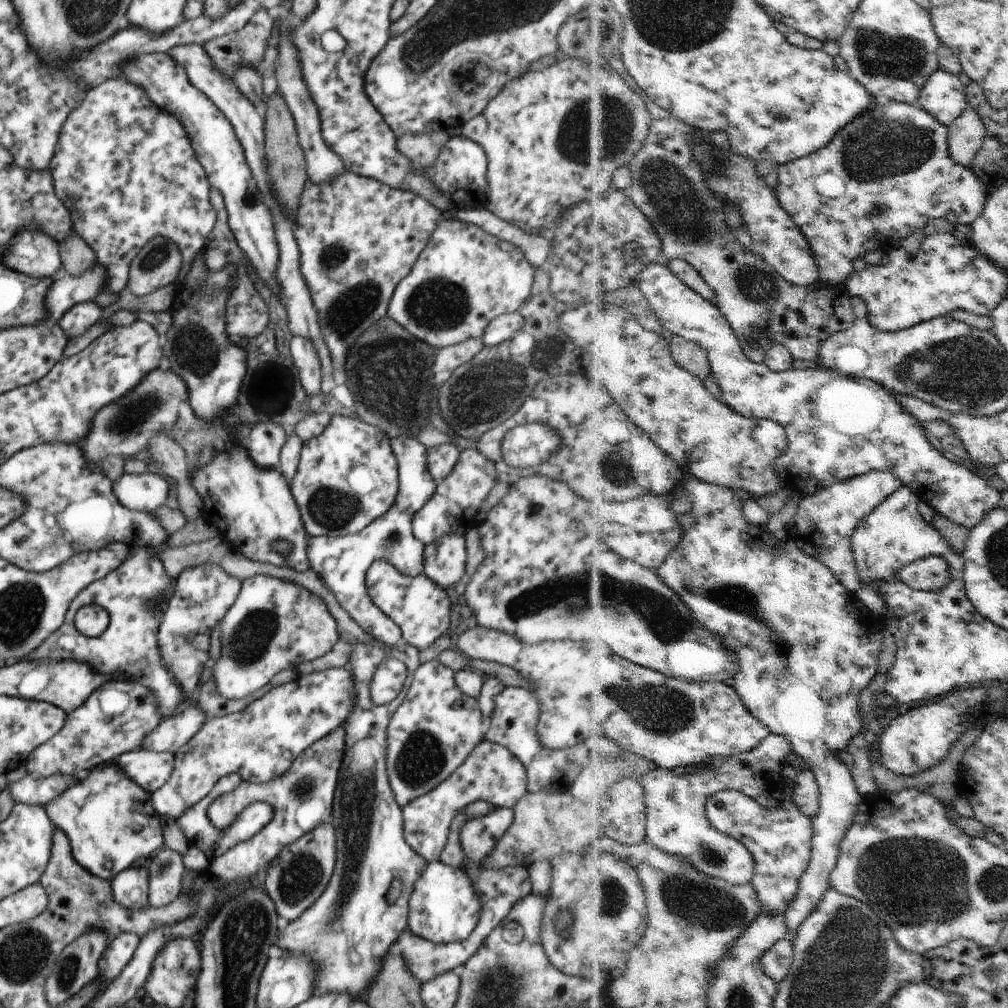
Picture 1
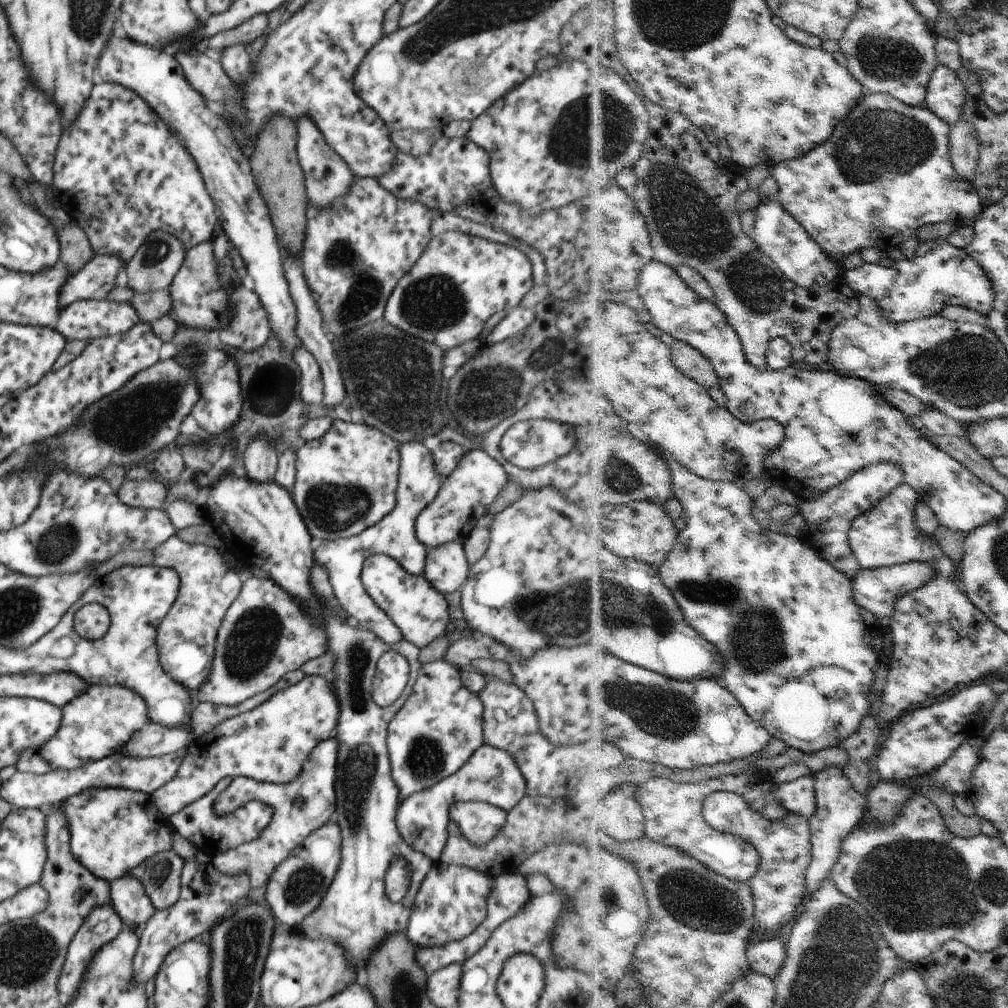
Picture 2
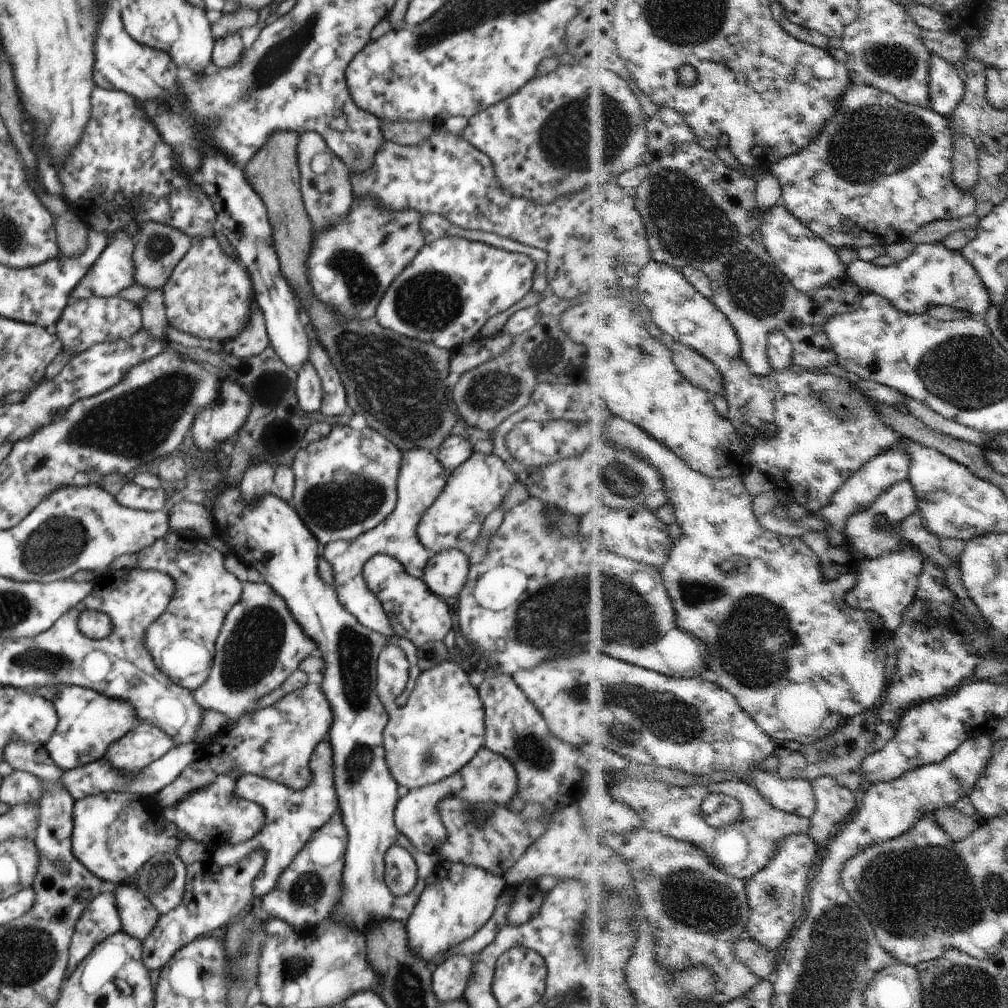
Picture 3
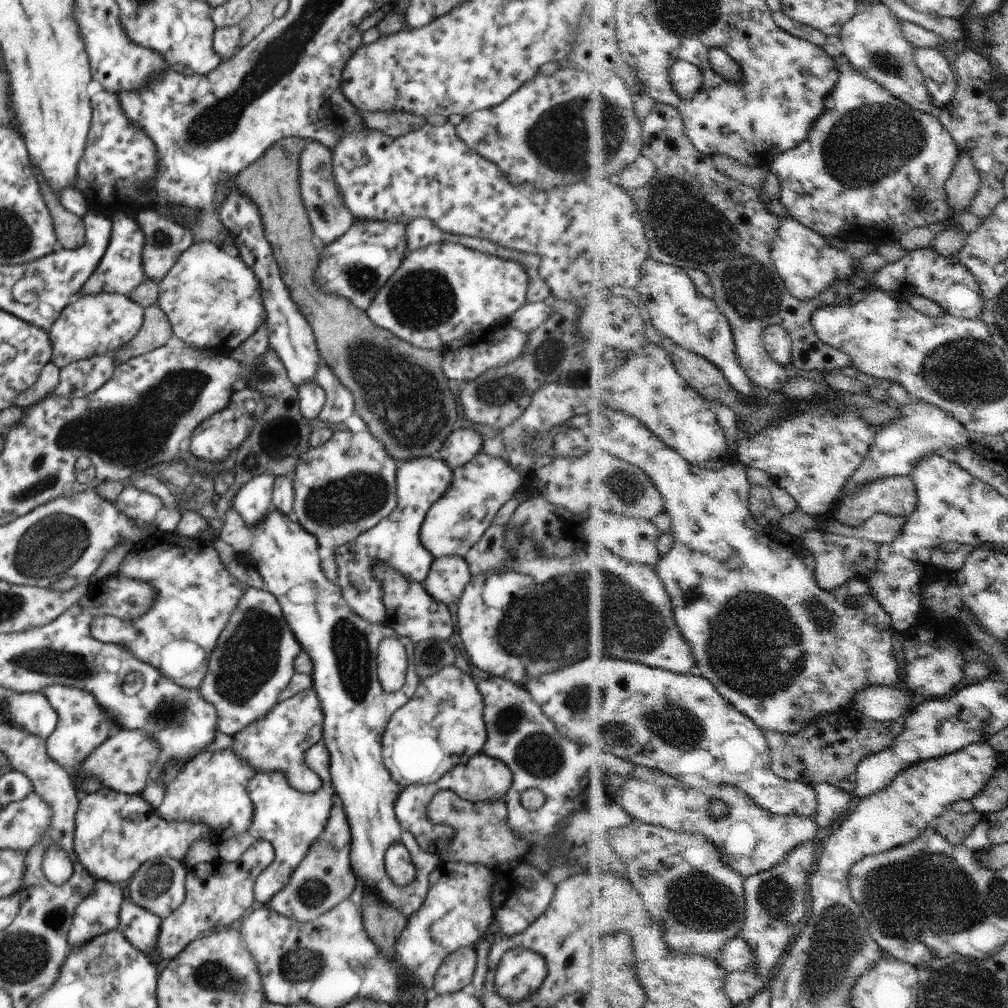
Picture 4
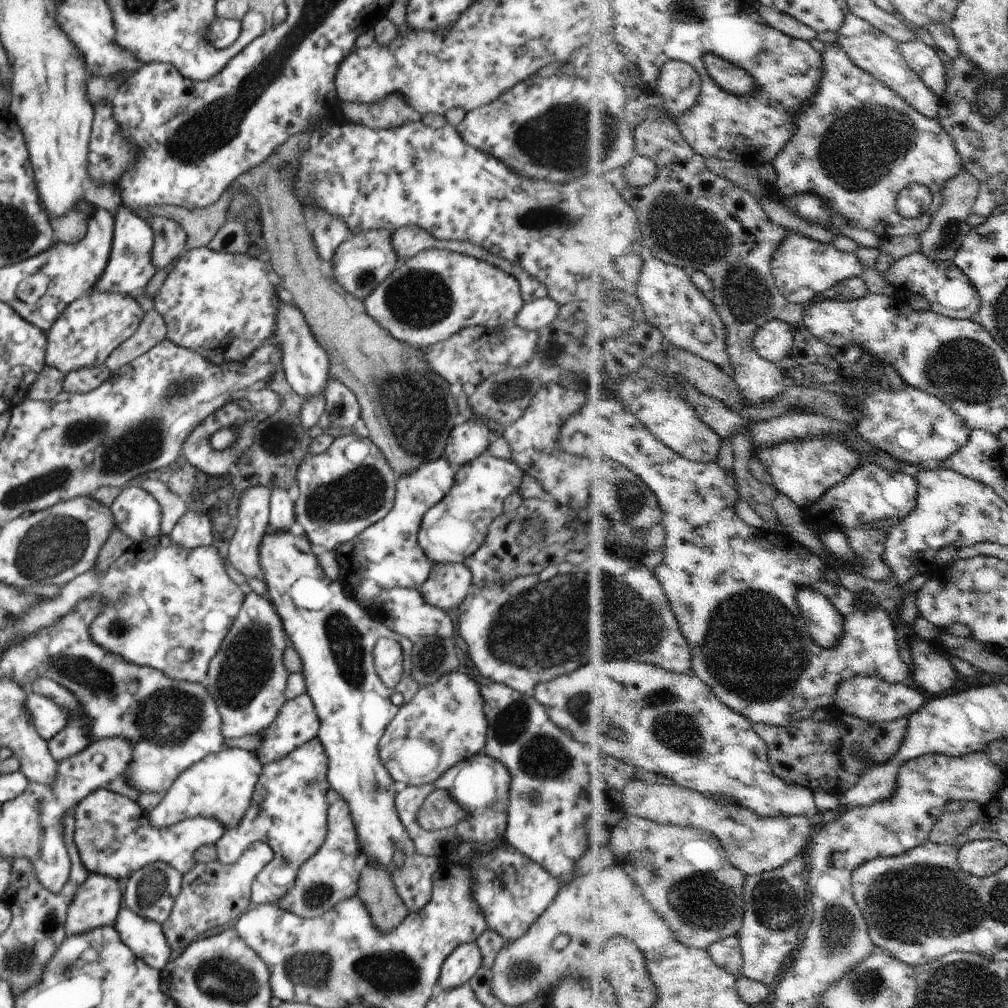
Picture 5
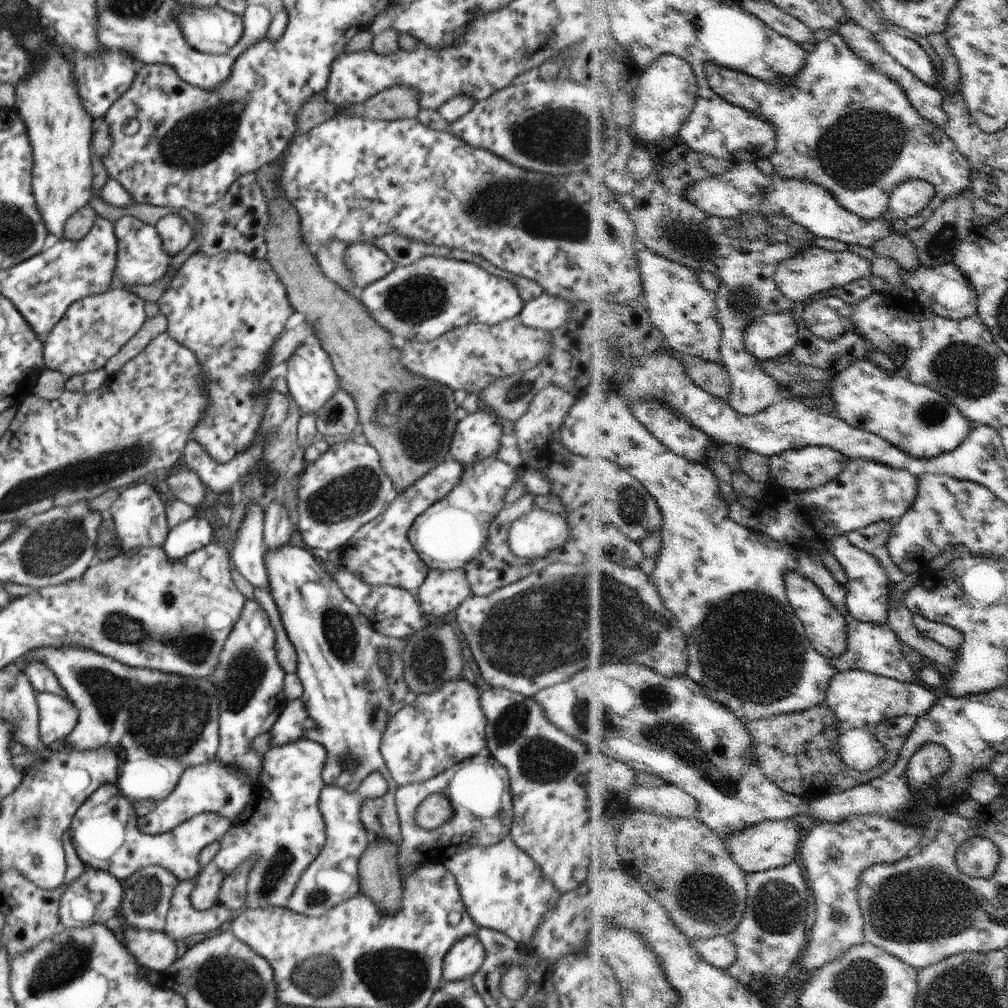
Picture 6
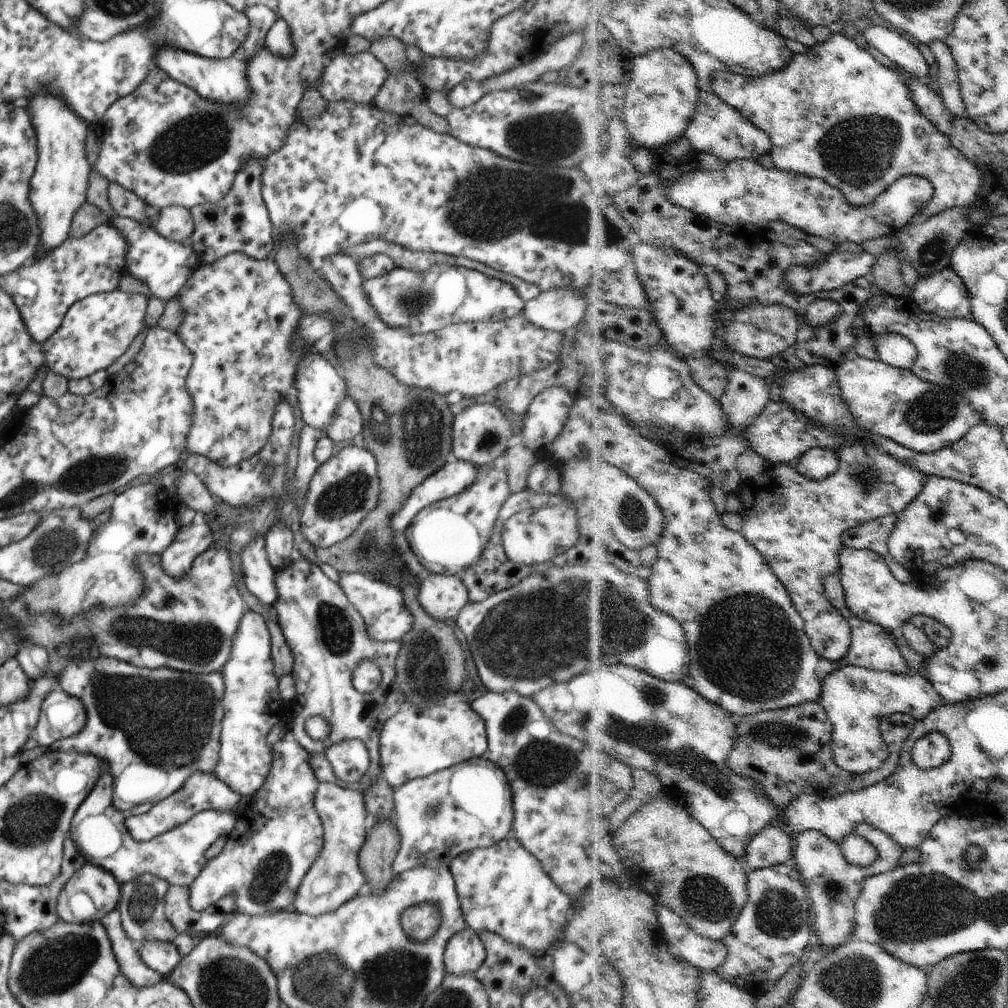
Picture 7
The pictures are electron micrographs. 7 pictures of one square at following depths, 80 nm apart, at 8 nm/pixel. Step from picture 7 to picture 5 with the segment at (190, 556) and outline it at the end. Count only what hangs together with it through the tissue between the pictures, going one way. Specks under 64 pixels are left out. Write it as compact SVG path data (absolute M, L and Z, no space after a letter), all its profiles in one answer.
M185 511L173 525L168 537L173 544L195 548L196 546L211 545L211 537L215 533L214 525L204 513Z

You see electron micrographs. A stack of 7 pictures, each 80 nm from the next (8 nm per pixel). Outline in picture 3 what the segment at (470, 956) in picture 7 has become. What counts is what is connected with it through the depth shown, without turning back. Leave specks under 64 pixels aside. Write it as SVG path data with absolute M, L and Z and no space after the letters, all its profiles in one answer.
M453 955L433 968L430 989L438 1004L461 998L472 971L471 966L470 957Z

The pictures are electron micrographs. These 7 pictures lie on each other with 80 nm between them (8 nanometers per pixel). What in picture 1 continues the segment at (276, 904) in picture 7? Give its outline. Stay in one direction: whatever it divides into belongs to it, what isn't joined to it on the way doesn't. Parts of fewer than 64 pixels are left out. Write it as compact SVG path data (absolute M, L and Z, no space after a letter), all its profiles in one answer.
M338 726L325 735L323 738L311 743L305 747L300 755L293 759L291 766L287 772L273 777L264 783L251 783L247 781L240 781L240 783L231 791L218 796L208 806L207 816L209 822L217 829L227 828L232 820L242 812L242 810L252 802L261 801L268 804L272 808L272 819L268 820L263 828L260 828L249 840L244 840L234 844L228 848L221 856L214 858L210 862L209 869L213 876L225 879L229 884L238 884L239 882L256 882L253 877L256 876L259 868L265 868L268 864L275 860L278 852L287 847L288 844L294 843L300 836L312 830L317 825L329 823L332 813L332 798L336 790L337 773L339 765L341 764L341 757L344 751L344 726Z

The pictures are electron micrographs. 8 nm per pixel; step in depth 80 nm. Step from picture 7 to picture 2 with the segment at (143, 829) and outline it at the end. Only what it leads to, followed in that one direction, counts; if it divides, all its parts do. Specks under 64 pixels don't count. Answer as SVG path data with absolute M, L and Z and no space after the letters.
M229 777L220 778L209 789L209 792L167 818L171 828L180 834L182 840L189 841L198 849L220 853L257 838L272 815L272 808L268 804L263 804L261 801L249 801L221 817L217 817L214 813L213 804L215 804L217 796L231 781L232 778Z

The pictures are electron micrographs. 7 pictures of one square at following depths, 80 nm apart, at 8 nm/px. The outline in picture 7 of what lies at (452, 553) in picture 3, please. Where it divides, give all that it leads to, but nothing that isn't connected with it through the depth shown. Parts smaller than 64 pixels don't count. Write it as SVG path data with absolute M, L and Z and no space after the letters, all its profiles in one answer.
M425 574L418 584L417 599L420 608L435 620L453 618L468 601L462 579L448 574Z

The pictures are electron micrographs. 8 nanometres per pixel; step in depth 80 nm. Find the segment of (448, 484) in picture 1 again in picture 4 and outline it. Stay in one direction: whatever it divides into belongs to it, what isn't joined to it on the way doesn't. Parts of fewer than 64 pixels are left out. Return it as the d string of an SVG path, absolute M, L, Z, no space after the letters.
M479 452L472 460L453 468L451 472L449 488L427 510L418 532L419 543L432 559L441 556L464 558L469 548L477 543L491 525L497 510L522 486L519 474L497 453L487 455Z

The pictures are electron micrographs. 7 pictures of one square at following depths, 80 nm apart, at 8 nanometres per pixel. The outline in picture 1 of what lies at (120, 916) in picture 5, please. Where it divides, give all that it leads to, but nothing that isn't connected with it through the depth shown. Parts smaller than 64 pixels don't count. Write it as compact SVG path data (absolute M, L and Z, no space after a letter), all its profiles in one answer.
M145 865L122 870L109 881L117 904L128 909L140 909L148 904L148 872Z

